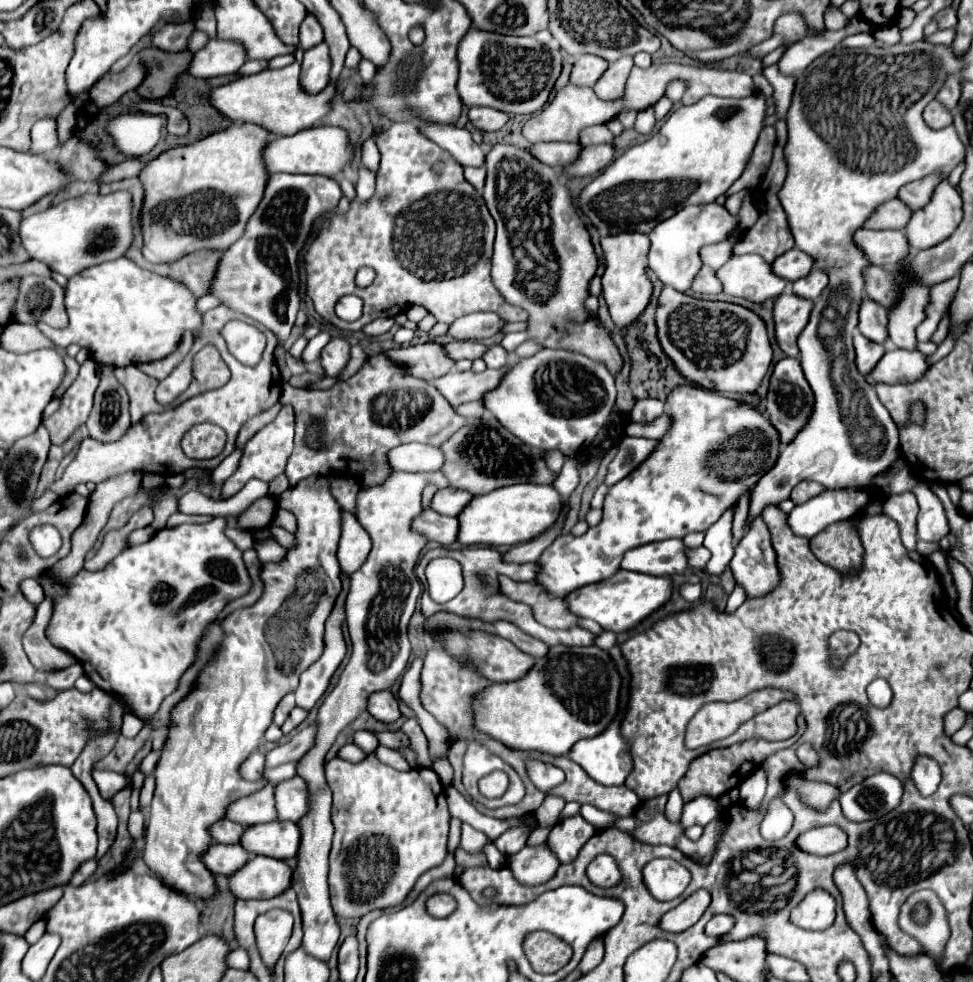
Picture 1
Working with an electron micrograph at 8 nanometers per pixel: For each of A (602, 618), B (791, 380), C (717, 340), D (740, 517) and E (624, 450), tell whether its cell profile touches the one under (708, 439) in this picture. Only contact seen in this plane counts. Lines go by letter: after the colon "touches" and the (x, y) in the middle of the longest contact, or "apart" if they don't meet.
A: touches (591, 583)
B: touches (775, 428)
C: touches (705, 387)
D: touches (738, 498)
E: touches (636, 466)

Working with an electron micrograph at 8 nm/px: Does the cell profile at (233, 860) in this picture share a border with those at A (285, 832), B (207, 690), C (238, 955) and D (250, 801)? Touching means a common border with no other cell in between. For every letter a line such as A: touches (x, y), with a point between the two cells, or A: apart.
A: touches (245, 849)
B: touches (202, 860)
C: apart
D: apart

